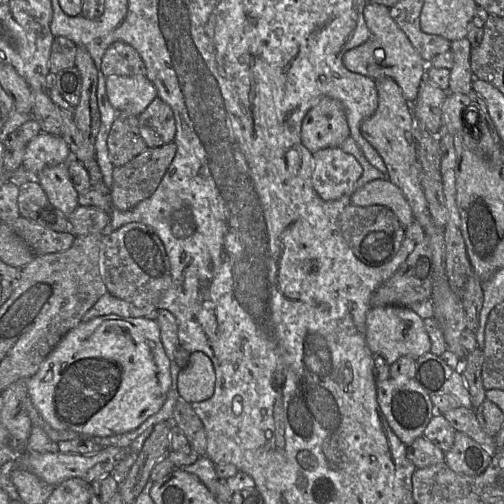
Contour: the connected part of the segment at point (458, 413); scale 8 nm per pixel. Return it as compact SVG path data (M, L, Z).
M460 406L446 411L442 415L456 431L466 434L479 443L489 455L493 456L499 449L494 437L486 434L480 427L475 415L475 409Z

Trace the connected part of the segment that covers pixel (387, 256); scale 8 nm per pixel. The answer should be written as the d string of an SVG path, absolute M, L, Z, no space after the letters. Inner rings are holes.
M349 204L338 216L338 227L354 255L368 266L380 266L390 261L398 252L405 228L393 211L382 205L356 206Z

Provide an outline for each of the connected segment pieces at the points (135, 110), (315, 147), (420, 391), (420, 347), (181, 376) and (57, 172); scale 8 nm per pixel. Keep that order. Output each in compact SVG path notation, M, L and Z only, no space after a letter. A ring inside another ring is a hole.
M146 75L110 76L106 82L110 104L120 112L140 115L158 96Z
M322 97L305 115L301 126L301 142L311 153L339 147L350 136L343 104Z
M386 379L376 383L377 403L392 431L405 445L410 445L423 432L436 414L427 391L416 379Z
M371 307L366 314L365 325L367 347L373 355L382 356L389 366L402 356L416 359L430 351L431 342L423 319L408 307Z
M201 351L190 353L189 362L178 374L179 397L189 403L209 399L215 389L215 371L210 358Z
M70 153L65 163L44 168L38 179L51 204L67 217L79 206L79 194L73 187L67 166L73 159L76 158Z

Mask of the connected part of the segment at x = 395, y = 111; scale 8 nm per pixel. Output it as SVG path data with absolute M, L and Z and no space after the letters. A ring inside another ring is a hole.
M392 78L375 79L375 85L378 106L375 112L362 122L361 133L383 159L387 168L386 178L402 191L412 209L414 220L420 225L426 225L430 220L430 212L420 185L421 166L416 155L411 103L405 99L401 88Z

